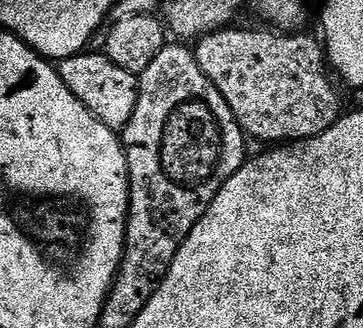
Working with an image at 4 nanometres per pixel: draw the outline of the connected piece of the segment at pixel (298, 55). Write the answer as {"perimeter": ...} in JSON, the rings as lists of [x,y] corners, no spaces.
{"perimeter":[[[275,26],[236,27],[219,28],[217,32],[199,37],[197,44],[200,45],[195,45],[194,51],[206,78],[210,78],[212,85],[226,98],[245,137],[269,140],[269,145],[279,146],[293,140],[314,138],[330,130],[330,126],[340,120],[340,92],[332,81],[333,73],[330,71],[326,49],[317,37],[315,40],[307,36],[304,30],[281,30]]]}

